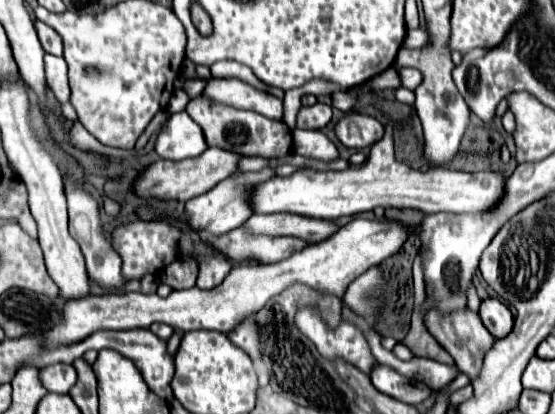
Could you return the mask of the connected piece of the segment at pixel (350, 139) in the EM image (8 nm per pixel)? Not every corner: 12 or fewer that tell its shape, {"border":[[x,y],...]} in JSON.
{"border":[[346,114],[334,132],[348,148],[366,148],[384,136],[382,124]]}

